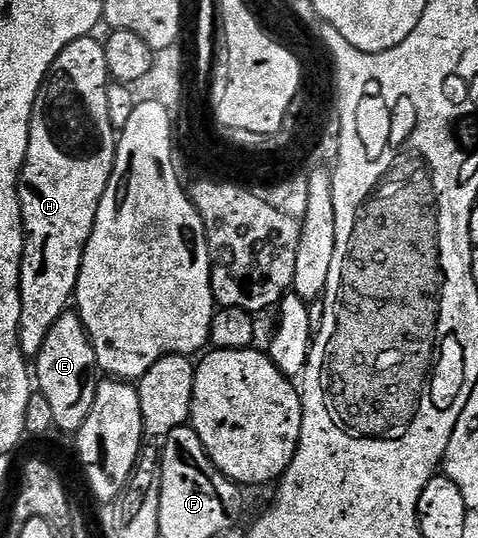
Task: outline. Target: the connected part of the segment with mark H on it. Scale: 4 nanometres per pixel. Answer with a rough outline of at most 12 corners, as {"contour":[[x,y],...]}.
{"contour":[[104,42],[57,54],[19,206],[19,346],[68,312],[115,166]]}

